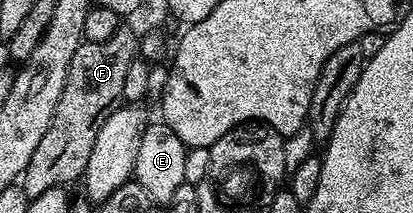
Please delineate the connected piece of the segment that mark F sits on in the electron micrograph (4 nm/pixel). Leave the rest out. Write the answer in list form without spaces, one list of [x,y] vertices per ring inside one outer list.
[[[120,26],[113,38],[105,38],[105,42],[84,42],[77,54],[73,54],[53,122],[49,130],[45,130],[45,138],[41,138],[37,150],[33,150],[33,158],[29,158],[29,166],[21,177],[21,187],[28,197],[45,194],[50,188],[71,186],[82,177],[89,154],[93,154],[93,142],[97,142],[97,134],[101,126],[105,126],[105,118],[120,107],[125,74],[129,74],[129,66],[139,51],[137,36],[135,38],[127,26]]]

